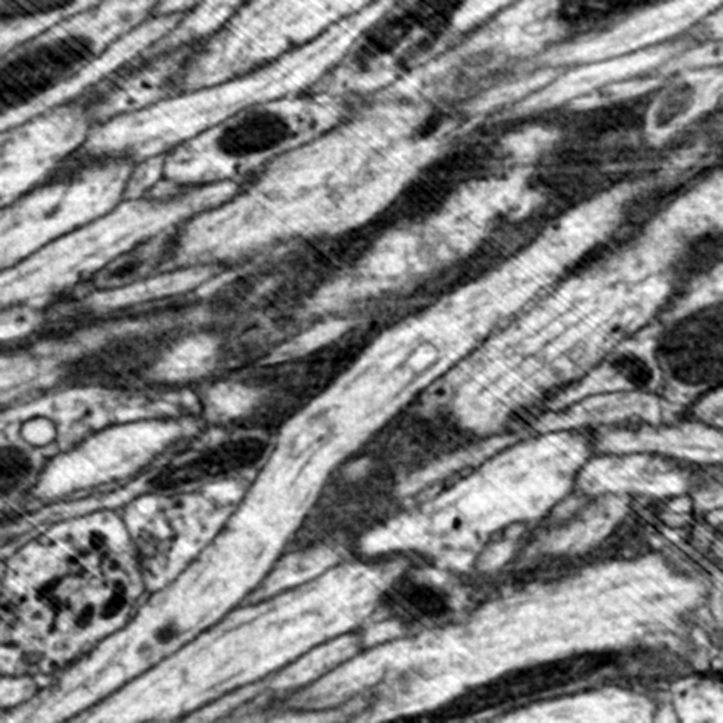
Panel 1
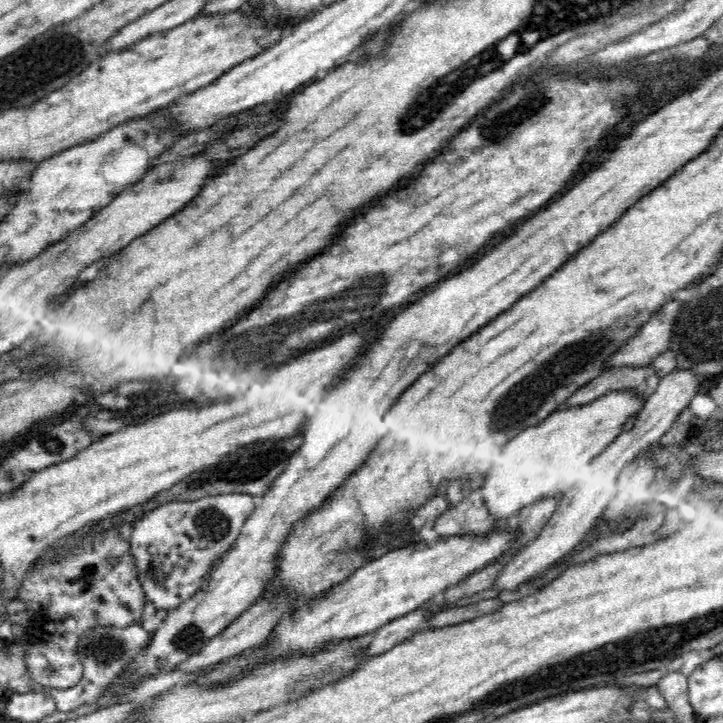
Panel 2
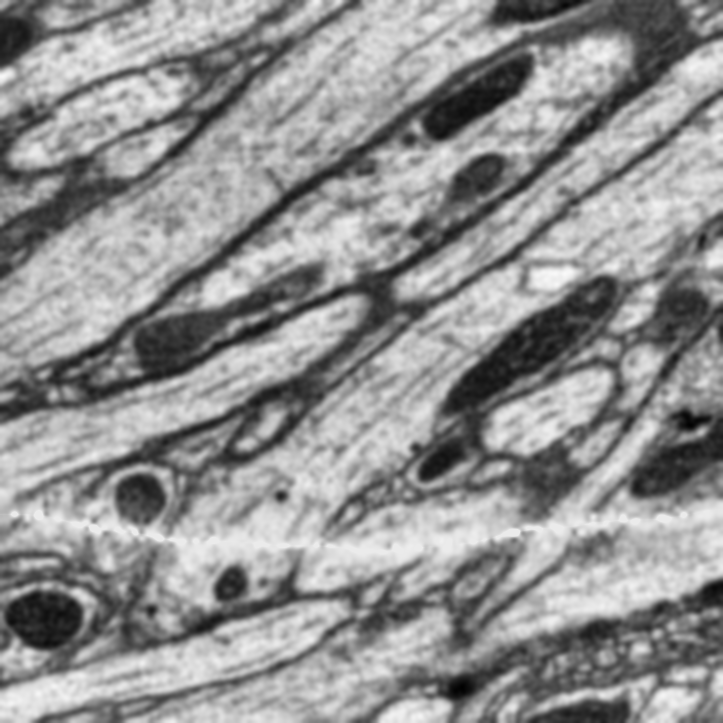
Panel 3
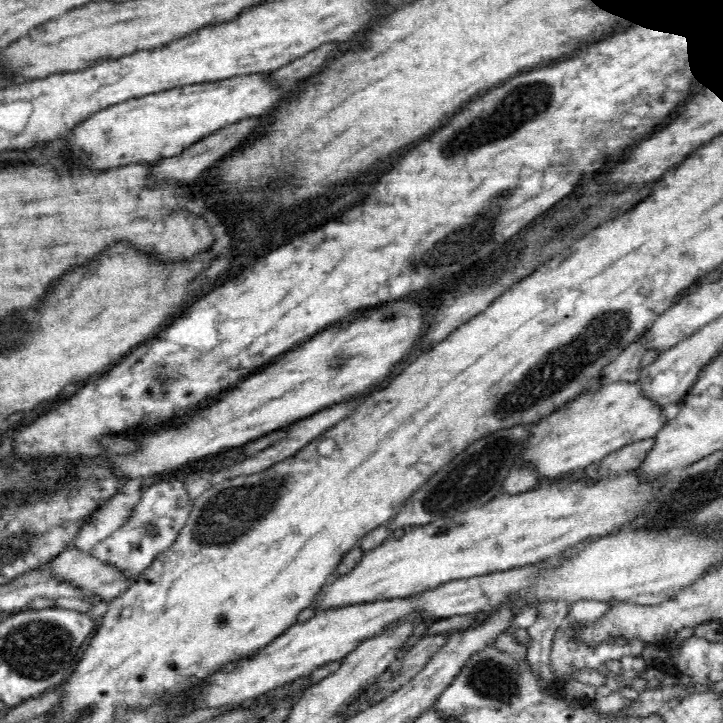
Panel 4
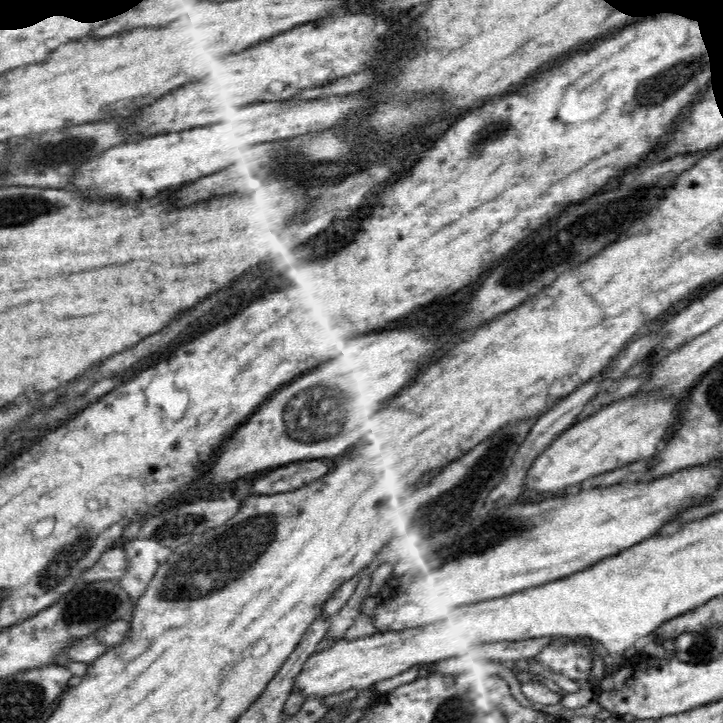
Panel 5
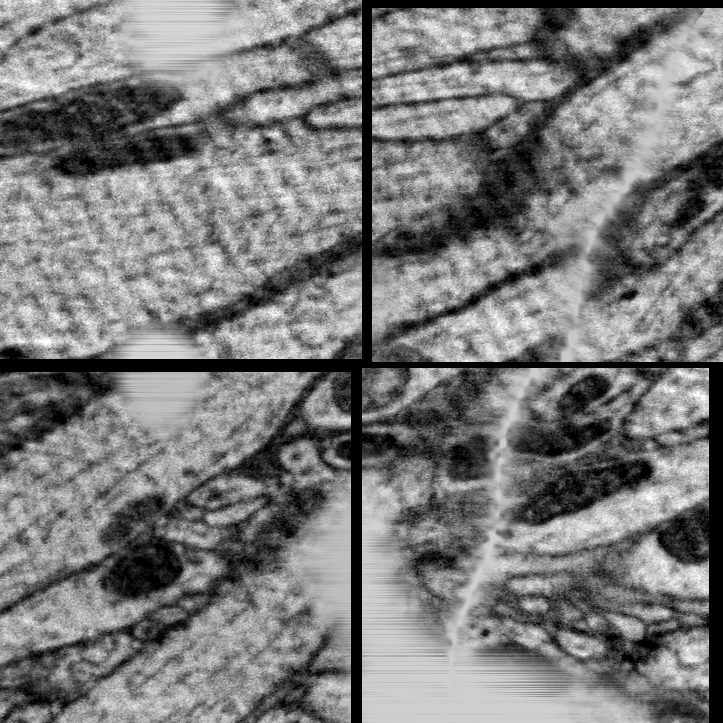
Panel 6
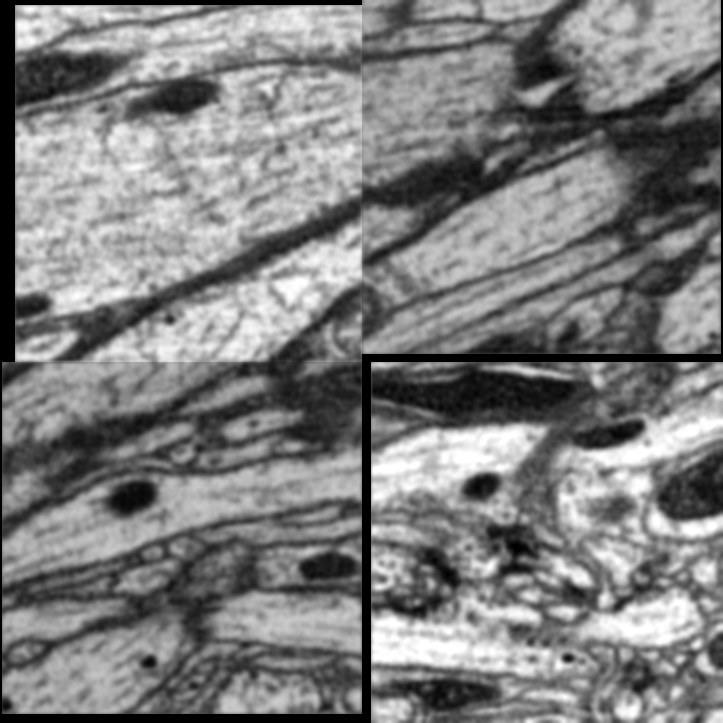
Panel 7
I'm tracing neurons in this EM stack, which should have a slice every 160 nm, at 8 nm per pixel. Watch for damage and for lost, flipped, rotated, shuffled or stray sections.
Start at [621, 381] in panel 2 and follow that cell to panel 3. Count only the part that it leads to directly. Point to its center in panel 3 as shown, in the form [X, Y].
[608, 349]

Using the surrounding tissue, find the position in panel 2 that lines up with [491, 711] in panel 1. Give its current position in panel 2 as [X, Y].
[514, 710]

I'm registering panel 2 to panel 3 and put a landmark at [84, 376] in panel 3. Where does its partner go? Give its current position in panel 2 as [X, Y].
[151, 402]

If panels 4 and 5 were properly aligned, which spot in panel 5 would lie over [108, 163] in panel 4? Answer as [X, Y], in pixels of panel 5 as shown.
[79, 217]

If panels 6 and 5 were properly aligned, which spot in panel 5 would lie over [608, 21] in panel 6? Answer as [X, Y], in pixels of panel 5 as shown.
[516, 37]

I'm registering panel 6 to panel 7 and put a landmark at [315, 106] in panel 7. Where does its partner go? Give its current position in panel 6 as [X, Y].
[331, 149]

